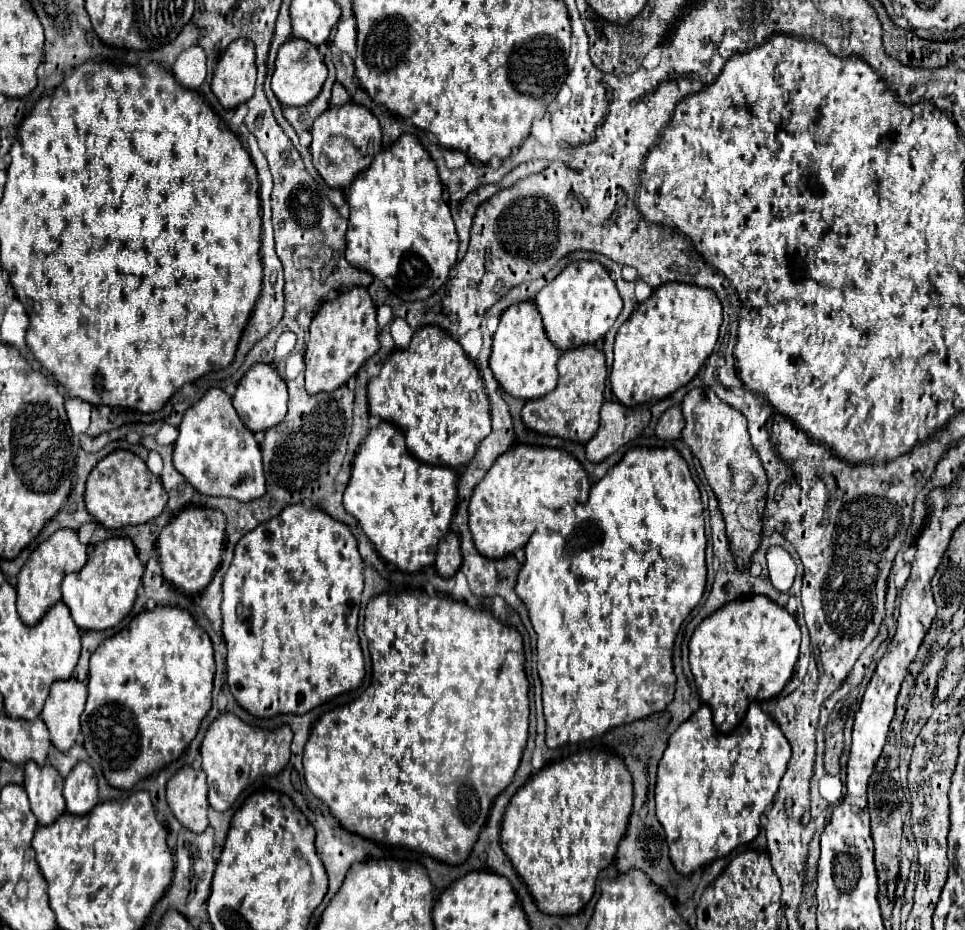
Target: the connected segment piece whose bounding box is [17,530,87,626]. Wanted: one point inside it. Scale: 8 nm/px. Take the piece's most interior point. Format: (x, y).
(39, 583)

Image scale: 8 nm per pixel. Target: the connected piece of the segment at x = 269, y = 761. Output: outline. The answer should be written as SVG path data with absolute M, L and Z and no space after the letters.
M229 712L221 714L209 726L201 744L201 760L203 760L203 772L207 774L211 808L225 812L233 806L237 796L259 776L279 774L289 762L291 738L293 732L289 726L281 726L277 730L261 730L245 724L235 714Z

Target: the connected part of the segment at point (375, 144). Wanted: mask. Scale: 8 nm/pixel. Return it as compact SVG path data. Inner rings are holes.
M353 102L343 106L329 106L327 112L315 118L311 136L313 142L309 150L313 156L313 166L331 188L347 188L355 176L365 172L373 158L381 152L381 126L377 118L365 106Z

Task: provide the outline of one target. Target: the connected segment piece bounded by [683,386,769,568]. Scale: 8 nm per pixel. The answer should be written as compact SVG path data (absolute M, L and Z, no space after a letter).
M709 386L693 388L683 398L683 416L683 442L701 462L705 478L717 496L719 510L725 520L729 546L739 568L747 568L751 556L761 544L763 510L767 504L769 482L761 458L749 440L745 416L719 400L719 396Z

